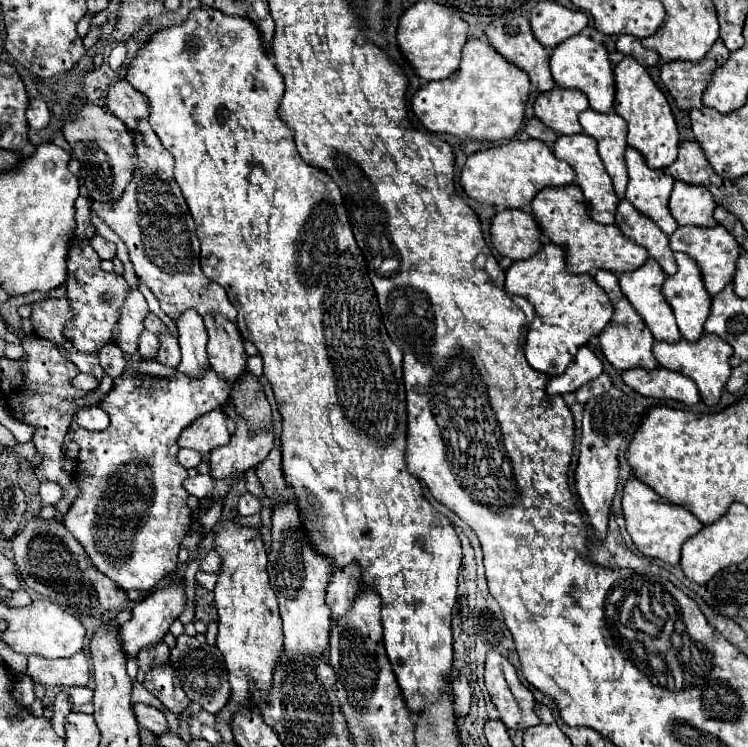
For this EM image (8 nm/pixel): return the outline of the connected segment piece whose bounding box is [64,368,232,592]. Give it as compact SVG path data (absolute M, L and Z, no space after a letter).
M212 368L204 370L202 376L186 376L176 370L170 378L124 372L114 378L112 390L100 402L100 408L110 416L110 426L100 432L86 428L78 428L74 432L72 440L80 446L76 466L80 494L64 514L64 524L84 546L94 566L108 574L122 590L150 592L178 568L180 542L188 534L192 520L192 510L186 504L190 494L182 484L188 478L188 470L176 456L180 450L178 436L198 416L220 408L230 398L230 392L232 382L216 374Z

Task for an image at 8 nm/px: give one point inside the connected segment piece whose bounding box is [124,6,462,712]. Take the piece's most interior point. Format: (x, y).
(274, 231)

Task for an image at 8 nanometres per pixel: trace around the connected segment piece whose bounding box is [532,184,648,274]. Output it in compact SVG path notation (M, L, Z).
M576 184L544 188L532 200L532 214L538 218L542 232L554 244L566 250L566 268L574 274L586 274L592 268L602 268L602 270L622 274L622 272L632 272L640 268L648 260L646 248L638 246L636 242L630 242L630 238L618 232L616 224L612 226L598 224L590 218L582 190Z

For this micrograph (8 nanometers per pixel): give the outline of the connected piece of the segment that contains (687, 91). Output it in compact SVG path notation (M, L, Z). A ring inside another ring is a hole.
M716 40L706 58L700 62L688 60L672 60L664 62L660 68L660 80L674 96L678 108L702 108L702 92L712 80L712 74L718 66L722 66L730 58L730 50L722 40Z

